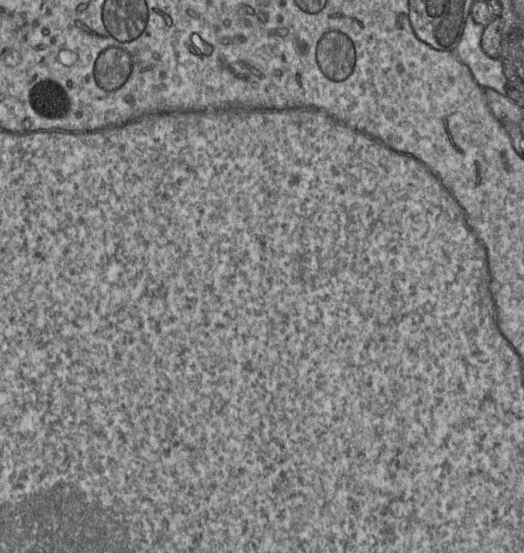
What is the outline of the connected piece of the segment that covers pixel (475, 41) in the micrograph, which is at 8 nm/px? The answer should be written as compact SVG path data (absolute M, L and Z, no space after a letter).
M467 17L461 40L453 51L456 57L471 71L474 80L482 88L490 88L501 95L506 94L508 79L503 71L503 60L488 56L481 47L485 26Z

